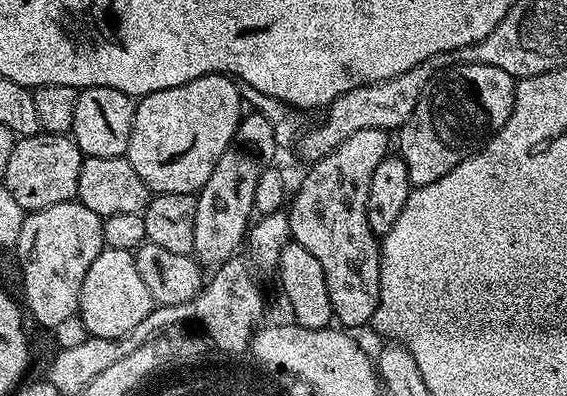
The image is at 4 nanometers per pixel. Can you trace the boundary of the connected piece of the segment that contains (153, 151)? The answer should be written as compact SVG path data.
M205 75L172 89L160 89L137 100L132 133L124 158L140 173L140 181L159 195L194 195L212 177L216 161L230 148L242 121L242 95L231 76Z

